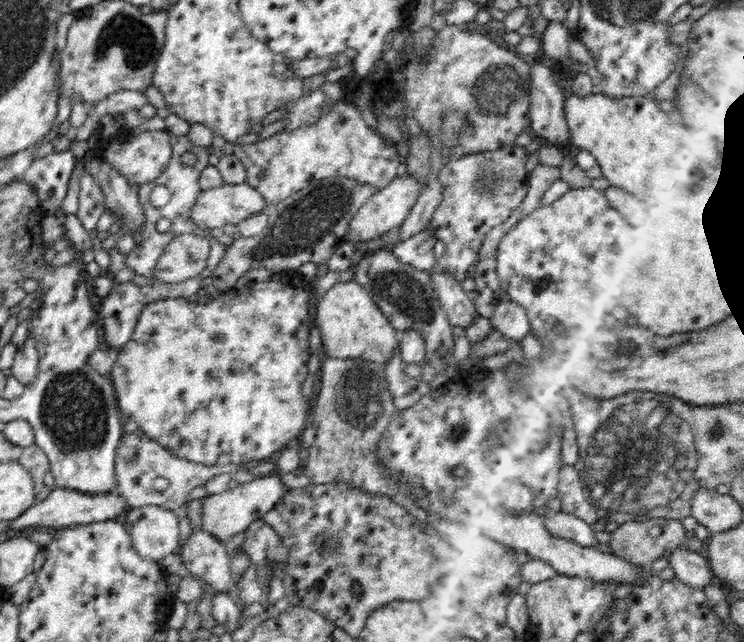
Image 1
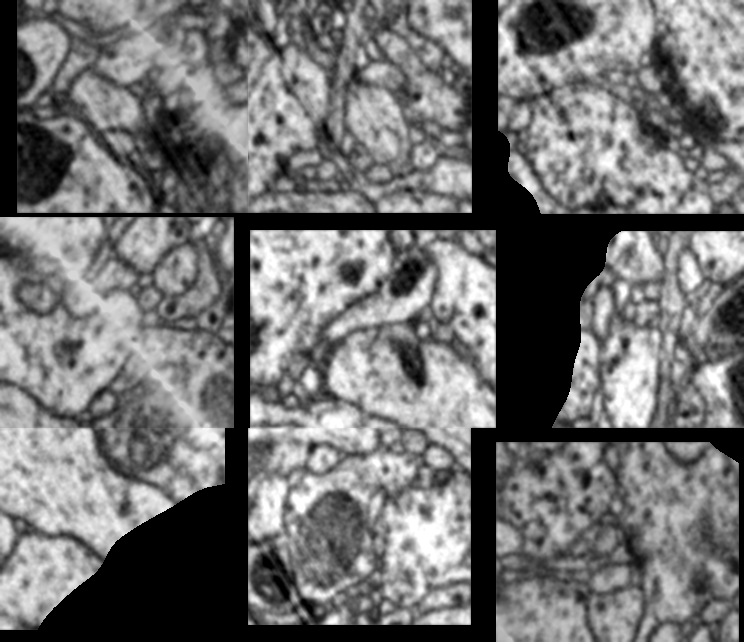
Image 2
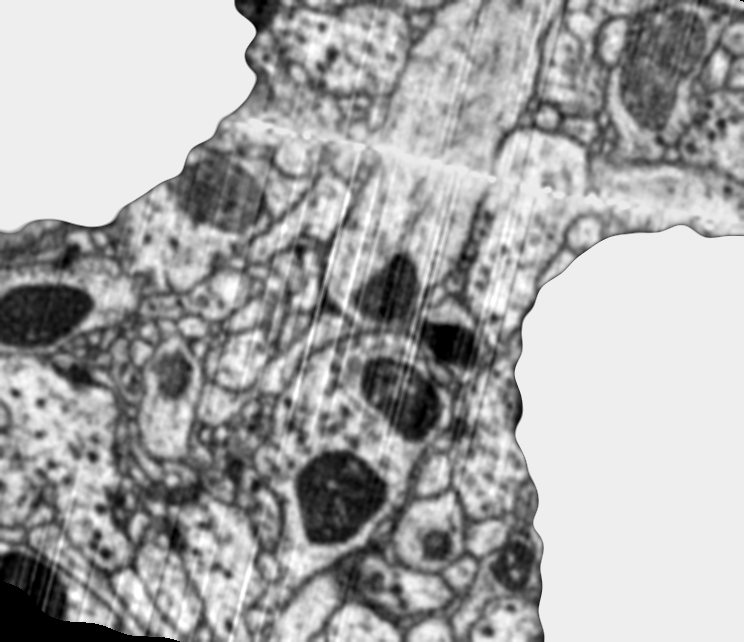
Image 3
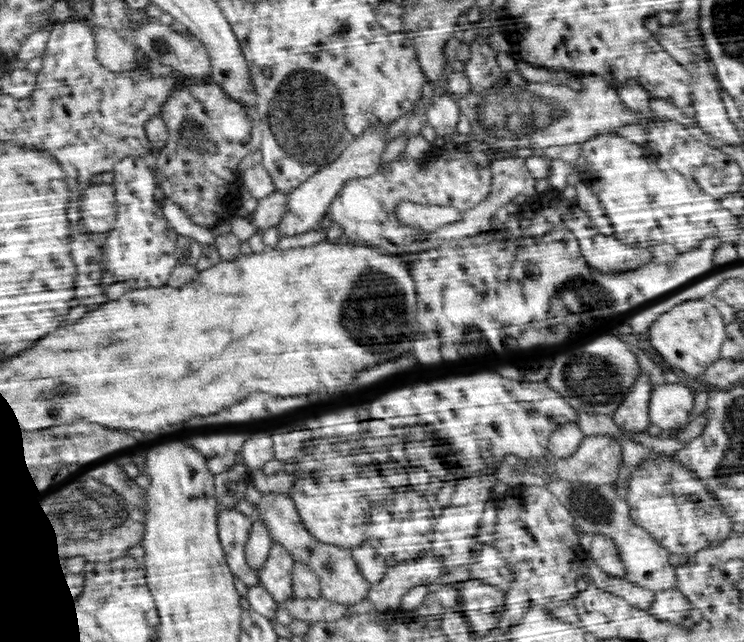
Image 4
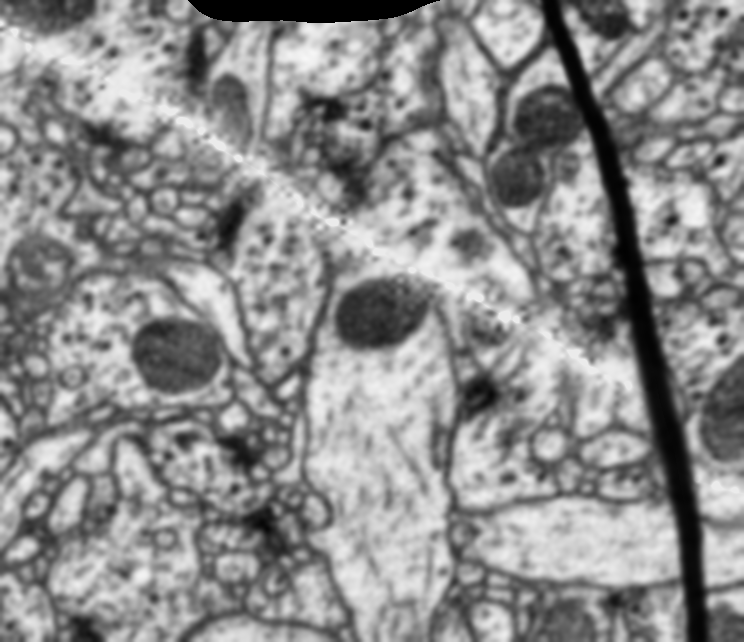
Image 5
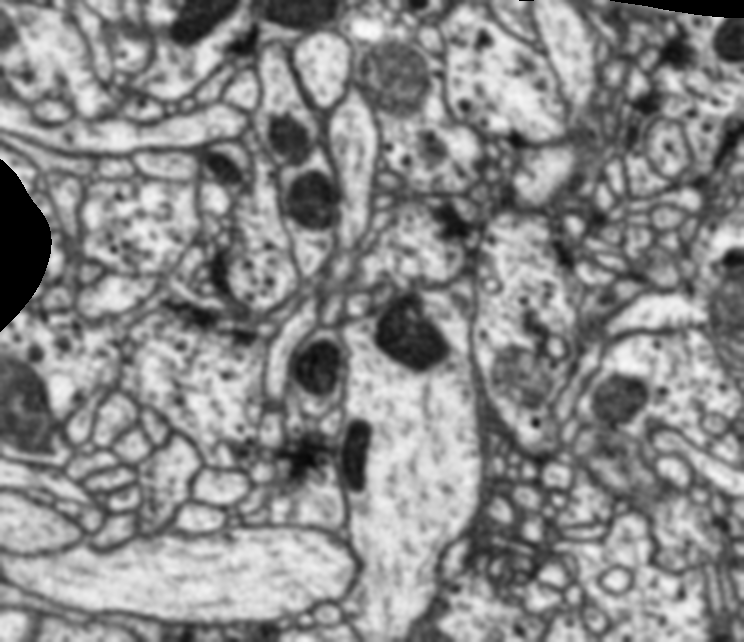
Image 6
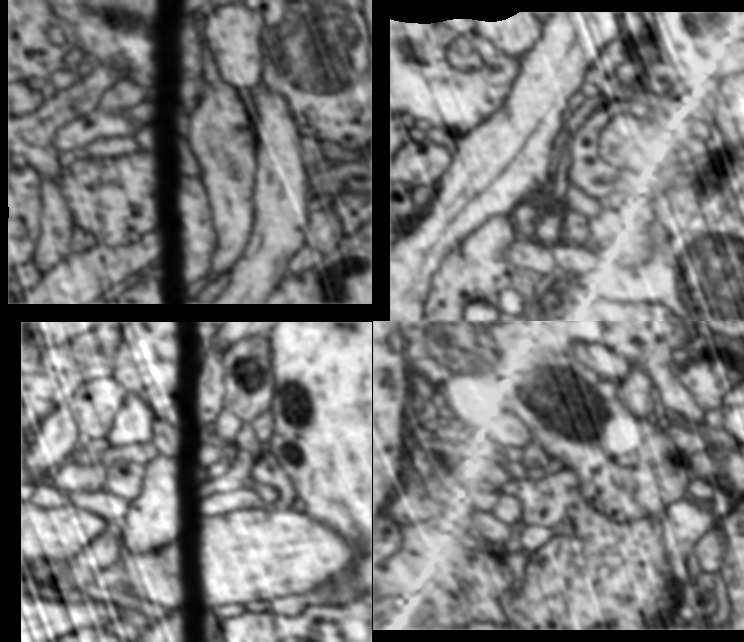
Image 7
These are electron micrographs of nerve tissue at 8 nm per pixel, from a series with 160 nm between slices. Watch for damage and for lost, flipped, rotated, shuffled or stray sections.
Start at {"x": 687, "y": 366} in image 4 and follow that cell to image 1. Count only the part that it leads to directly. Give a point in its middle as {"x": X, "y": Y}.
{"x": 7, "y": 488}

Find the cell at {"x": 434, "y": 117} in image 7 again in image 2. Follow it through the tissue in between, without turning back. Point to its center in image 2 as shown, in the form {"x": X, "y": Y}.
{"x": 629, "y": 375}

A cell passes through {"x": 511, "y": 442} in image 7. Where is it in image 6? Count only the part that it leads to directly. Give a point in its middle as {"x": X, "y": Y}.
{"x": 554, "y": 477}

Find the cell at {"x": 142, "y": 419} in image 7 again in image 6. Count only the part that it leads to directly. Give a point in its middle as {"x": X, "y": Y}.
{"x": 134, "y": 448}

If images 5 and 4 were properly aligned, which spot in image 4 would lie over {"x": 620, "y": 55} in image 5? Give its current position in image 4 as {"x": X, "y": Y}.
{"x": 687, "y": 487}

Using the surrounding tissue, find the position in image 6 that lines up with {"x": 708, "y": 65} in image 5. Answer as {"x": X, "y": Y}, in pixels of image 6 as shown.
{"x": 81, "y": 72}

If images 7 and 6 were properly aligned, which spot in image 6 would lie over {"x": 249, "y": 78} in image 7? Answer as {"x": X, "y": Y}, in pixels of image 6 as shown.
{"x": 337, "y": 112}

